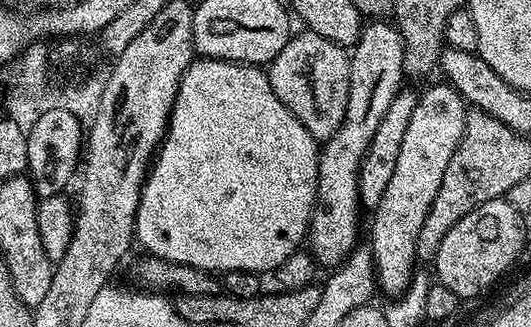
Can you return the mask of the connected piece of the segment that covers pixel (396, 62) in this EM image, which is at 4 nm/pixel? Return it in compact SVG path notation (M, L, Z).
M370 21L362 28L362 36L350 55L350 92L346 120L337 135L321 144L318 156L318 196L314 202L314 217L310 220L308 247L316 264L333 269L347 259L359 246L358 182L360 165L372 145L372 136L380 125L392 97L404 87L404 45L397 26L390 21Z

